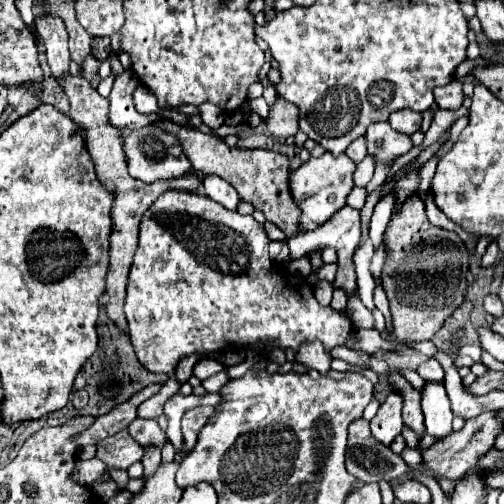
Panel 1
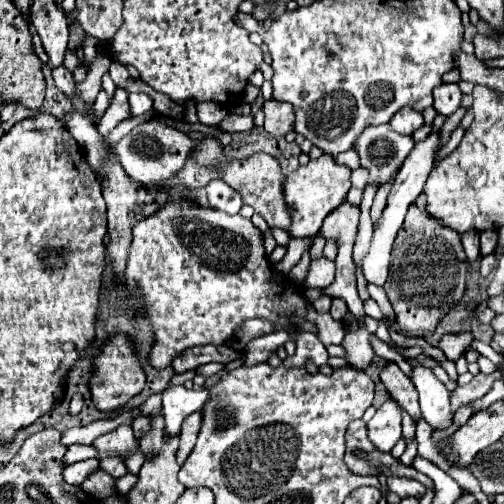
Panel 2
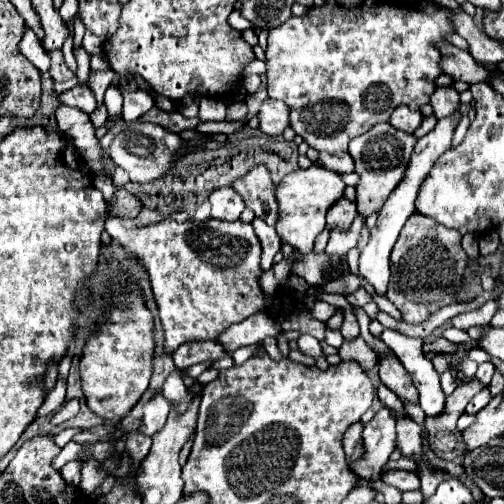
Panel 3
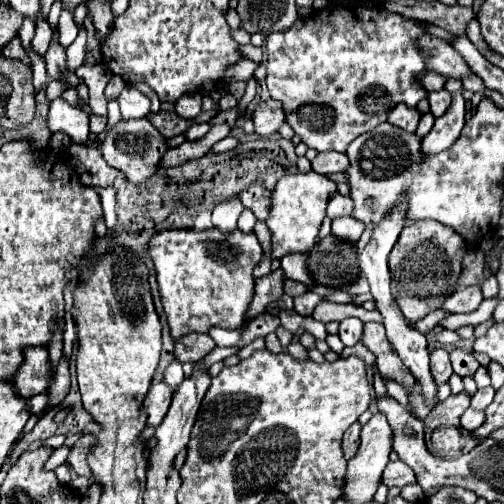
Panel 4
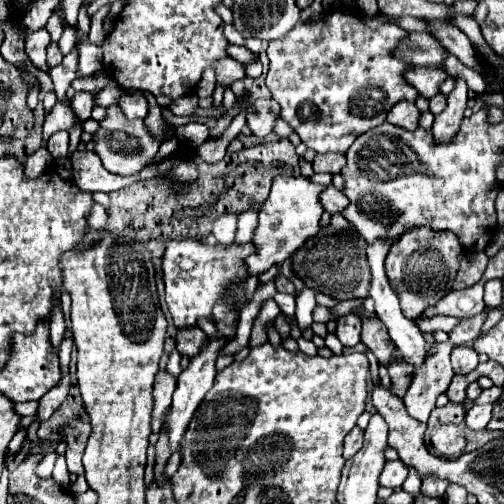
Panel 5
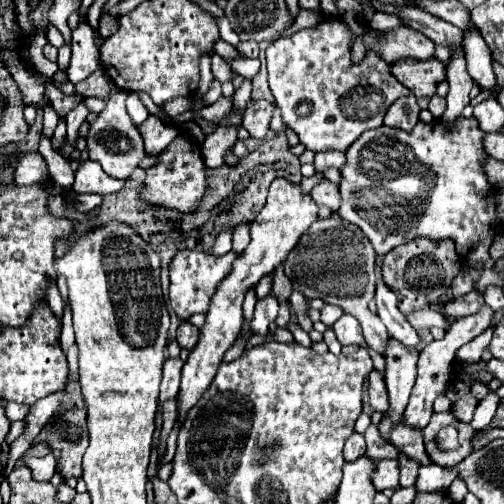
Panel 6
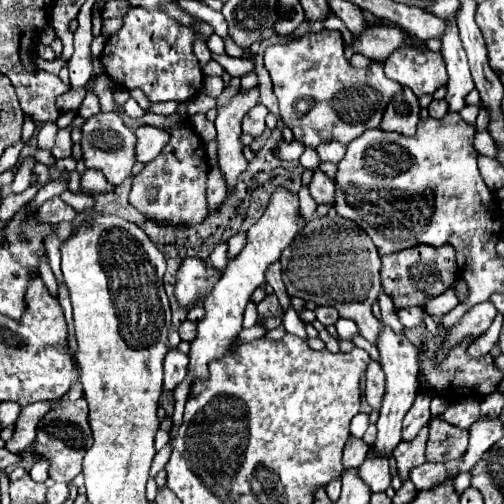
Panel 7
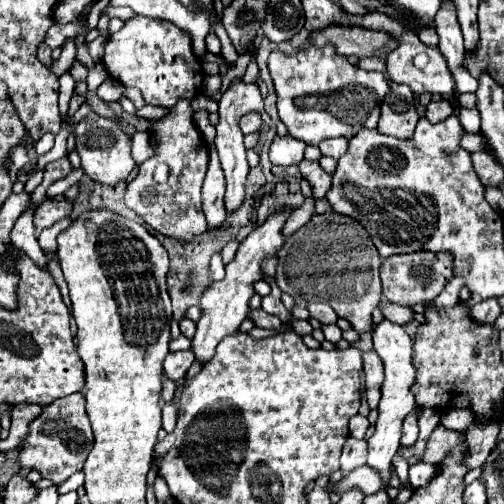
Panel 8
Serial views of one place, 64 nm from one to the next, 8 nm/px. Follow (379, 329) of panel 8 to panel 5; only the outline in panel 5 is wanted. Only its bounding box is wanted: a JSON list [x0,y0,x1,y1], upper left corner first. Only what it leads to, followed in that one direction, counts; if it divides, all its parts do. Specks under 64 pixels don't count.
[388,350,414,400]

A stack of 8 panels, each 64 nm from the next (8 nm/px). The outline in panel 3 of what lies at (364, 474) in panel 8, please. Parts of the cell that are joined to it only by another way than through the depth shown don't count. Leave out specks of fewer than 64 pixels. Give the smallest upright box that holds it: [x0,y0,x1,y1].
[382,468,420,492]

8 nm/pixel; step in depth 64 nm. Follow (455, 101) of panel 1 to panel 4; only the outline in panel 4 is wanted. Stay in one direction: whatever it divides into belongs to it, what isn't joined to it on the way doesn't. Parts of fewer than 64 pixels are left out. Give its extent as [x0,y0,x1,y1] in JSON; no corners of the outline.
[428,90,452,118]

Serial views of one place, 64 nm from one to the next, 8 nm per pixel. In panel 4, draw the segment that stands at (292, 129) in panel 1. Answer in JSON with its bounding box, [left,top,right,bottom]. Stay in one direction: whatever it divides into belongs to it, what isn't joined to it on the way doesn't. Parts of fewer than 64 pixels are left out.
[252,100,284,136]

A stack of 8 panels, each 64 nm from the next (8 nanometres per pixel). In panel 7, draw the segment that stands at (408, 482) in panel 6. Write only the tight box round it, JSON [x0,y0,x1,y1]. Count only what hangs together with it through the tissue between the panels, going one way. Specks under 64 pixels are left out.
[392,416,434,480]

